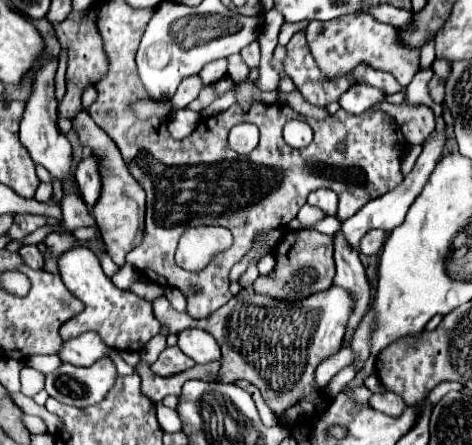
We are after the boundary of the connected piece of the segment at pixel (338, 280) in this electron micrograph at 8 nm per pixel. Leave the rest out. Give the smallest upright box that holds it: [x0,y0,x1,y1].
[334,233,370,347]

